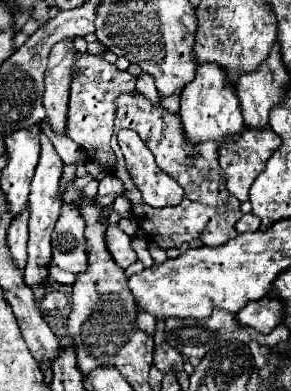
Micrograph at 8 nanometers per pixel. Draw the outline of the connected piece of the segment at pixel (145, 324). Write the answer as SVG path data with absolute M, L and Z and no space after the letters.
M139 310L137 313L136 325L148 335L154 336L156 331L156 321L150 314L141 312L141 310Z

